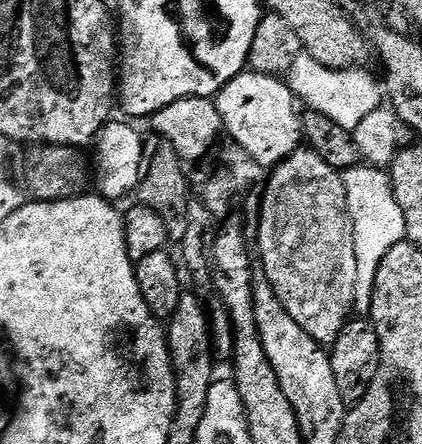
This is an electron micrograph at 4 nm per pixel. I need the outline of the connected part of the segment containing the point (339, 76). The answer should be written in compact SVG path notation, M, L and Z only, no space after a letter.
M302 52L298 60L294 60L294 68L286 76L292 93L307 109L322 112L322 116L330 116L334 124L347 130L358 128L363 118L374 112L382 104L382 86L367 74L364 68L347 70L328 70L322 64Z

